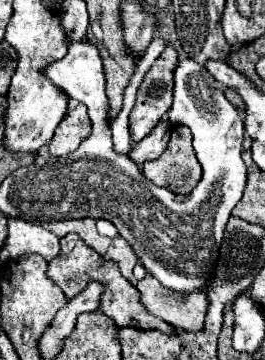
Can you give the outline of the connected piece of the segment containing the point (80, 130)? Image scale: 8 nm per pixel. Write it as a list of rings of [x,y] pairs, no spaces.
[[[79,103],[57,125],[55,135],[49,143],[49,153],[53,157],[63,157],[67,153],[73,153],[81,145],[81,141],[85,141],[89,135],[91,135],[91,119],[87,115],[87,107]]]

